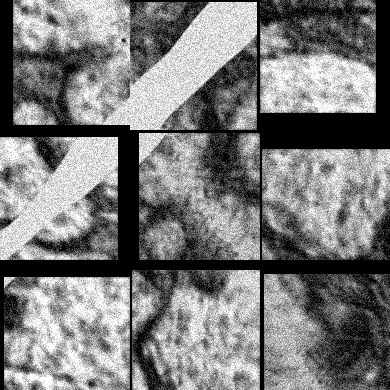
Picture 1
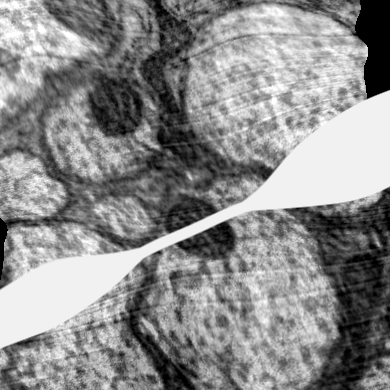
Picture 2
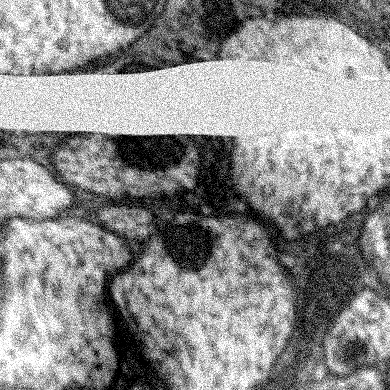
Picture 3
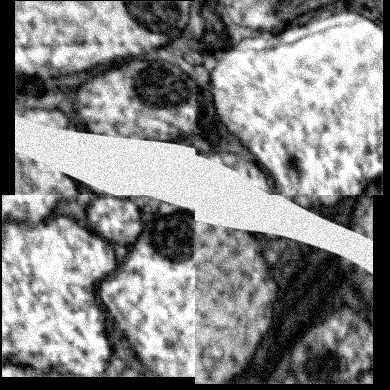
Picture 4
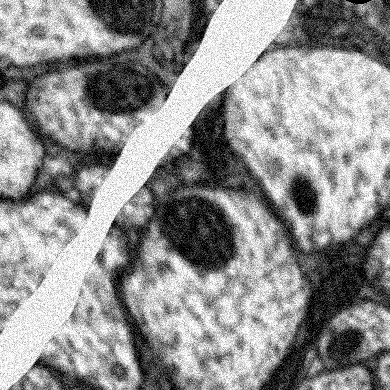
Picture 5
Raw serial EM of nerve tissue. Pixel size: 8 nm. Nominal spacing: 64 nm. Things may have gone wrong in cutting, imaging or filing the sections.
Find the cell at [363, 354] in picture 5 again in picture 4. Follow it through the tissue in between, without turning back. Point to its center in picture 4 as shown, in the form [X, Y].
[342, 348]

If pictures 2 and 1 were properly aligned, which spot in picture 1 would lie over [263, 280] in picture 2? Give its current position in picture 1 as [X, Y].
[242, 313]

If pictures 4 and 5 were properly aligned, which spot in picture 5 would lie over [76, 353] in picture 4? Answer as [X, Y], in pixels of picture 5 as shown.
[108, 372]

